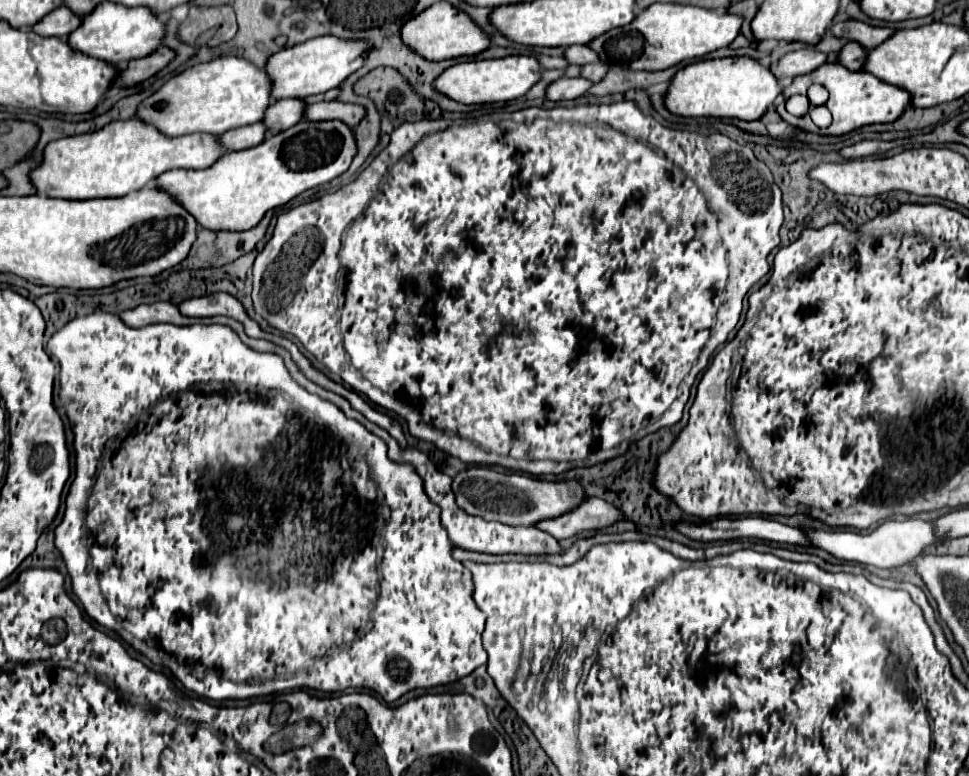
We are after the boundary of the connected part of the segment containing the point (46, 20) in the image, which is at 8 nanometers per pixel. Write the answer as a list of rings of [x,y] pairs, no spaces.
[[[58,7],[54,11],[50,11],[48,15],[44,15],[36,25],[32,25],[32,31],[44,37],[58,37],[58,39],[66,39],[78,25],[80,25],[80,17],[72,15],[72,11],[68,7]]]

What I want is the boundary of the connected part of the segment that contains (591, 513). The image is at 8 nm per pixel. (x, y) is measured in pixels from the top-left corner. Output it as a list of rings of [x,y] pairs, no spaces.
[[[590,497],[586,499],[576,511],[568,515],[560,515],[556,519],[538,523],[538,529],[550,533],[556,539],[568,539],[574,535],[582,535],[586,531],[600,531],[616,521],[620,521],[624,513],[614,507],[612,503],[606,503],[604,499]]]

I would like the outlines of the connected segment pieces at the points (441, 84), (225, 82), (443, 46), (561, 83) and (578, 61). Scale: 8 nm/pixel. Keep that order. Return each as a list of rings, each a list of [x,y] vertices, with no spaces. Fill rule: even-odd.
[[[512,55],[504,59],[490,59],[490,61],[462,61],[438,75],[434,81],[434,89],[446,95],[452,101],[464,105],[478,105],[478,103],[498,103],[522,97],[538,79],[542,67],[534,57],[528,55]]]
[[[218,57],[170,77],[156,93],[138,105],[136,117],[154,125],[166,137],[190,133],[222,135],[224,131],[260,121],[264,107],[270,103],[270,81],[264,69],[252,67],[246,59]]]
[[[446,1],[434,3],[434,7],[428,7],[426,11],[410,17],[402,27],[400,27],[400,39],[406,47],[412,47],[420,57],[428,61],[444,61],[444,59],[456,59],[456,57],[472,57],[484,49],[490,47],[488,35],[478,29],[472,19],[452,7]]]
[[[558,79],[554,83],[550,83],[546,87],[546,99],[550,101],[566,101],[566,99],[576,99],[580,95],[584,95],[588,89],[592,87],[592,83],[588,83],[586,79]]]
[[[572,45],[564,49],[564,59],[570,65],[584,65],[584,63],[594,63],[596,55],[594,51],[588,51],[586,45]]]

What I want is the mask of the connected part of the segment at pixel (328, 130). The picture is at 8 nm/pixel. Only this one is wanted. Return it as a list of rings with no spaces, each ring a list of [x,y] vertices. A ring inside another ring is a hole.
[[[300,121],[294,127],[280,131],[278,135],[266,137],[260,145],[236,151],[236,153],[224,153],[212,167],[206,167],[202,171],[194,169],[172,169],[164,175],[156,177],[156,185],[166,191],[176,203],[186,207],[188,213],[198,221],[200,227],[210,231],[248,231],[260,223],[264,213],[268,209],[280,207],[300,195],[306,189],[318,187],[322,183],[332,181],[334,177],[342,175],[356,155],[356,141],[350,127],[344,127],[344,123],[338,121]]]

